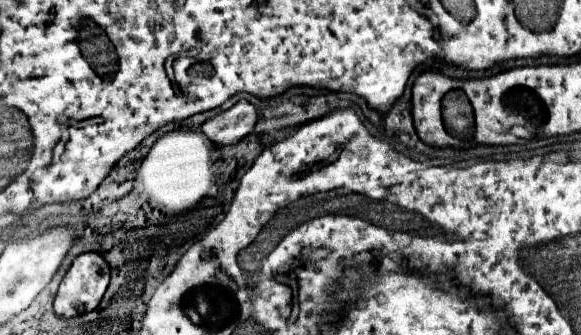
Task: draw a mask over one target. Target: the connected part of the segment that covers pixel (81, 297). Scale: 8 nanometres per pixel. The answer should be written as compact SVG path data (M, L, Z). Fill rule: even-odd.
M99 252L77 256L55 296L57 316L77 316L97 308L109 286L109 264Z

